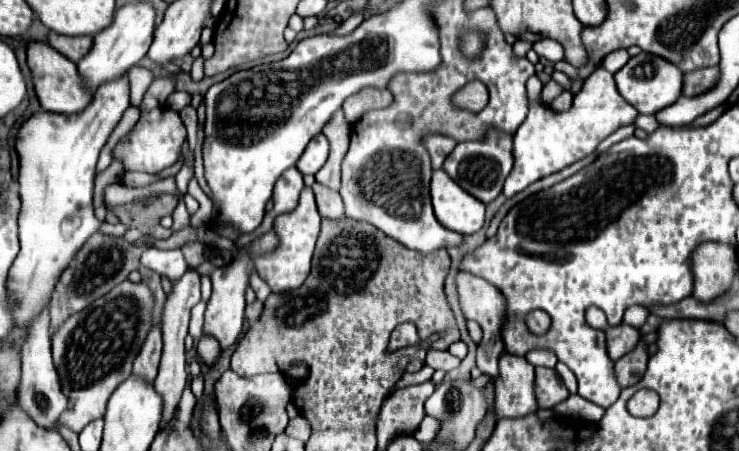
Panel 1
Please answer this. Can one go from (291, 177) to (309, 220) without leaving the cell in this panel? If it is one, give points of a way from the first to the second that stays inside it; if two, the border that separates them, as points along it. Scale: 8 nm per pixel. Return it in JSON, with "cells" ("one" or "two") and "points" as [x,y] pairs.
{"cells":"two","points":[[275,215],[290,213],[291,211],[293,211],[293,209],[295,209],[295,207],[297,207],[297,205],[299,204],[300,194],[304,186]]}

